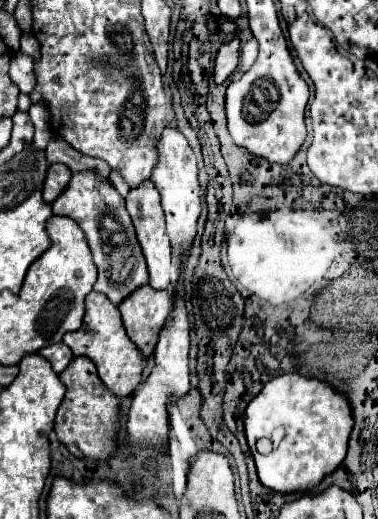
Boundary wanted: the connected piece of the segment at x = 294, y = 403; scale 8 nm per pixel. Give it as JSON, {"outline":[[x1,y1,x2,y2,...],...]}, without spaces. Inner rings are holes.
{"outline":[[289,373,275,377,263,385,259,395,247,405,245,409,245,437,251,449,251,455,255,459,257,467,257,477,263,487,275,491,275,493,297,493,297,491,309,491,321,479,329,473,333,473,341,461,345,459,347,453,347,441,349,433,353,427,353,417,351,417,351,407,347,399,339,393,335,393,327,383,321,383,317,379,305,379,301,375],[259,439,269,439,273,449,269,455,263,455,255,449,255,443]]}

